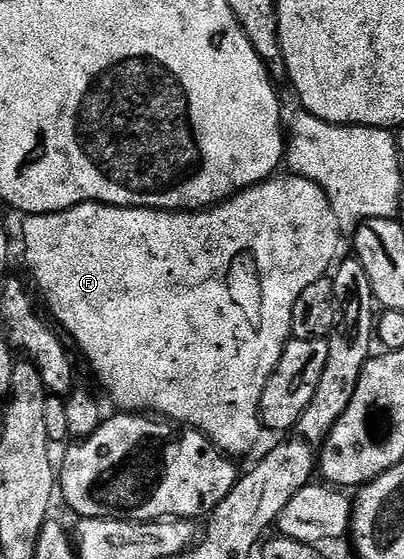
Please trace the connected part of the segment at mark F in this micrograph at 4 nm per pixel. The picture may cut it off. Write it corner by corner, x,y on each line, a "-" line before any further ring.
273,175
267,181
243,189
241,193
234,194
227,201
221,201
210,209
127,209
124,205
102,205
87,201
85,205
75,205
57,213
37,213
29,216
24,225
24,257
28,260
29,271
32,272
31,280
34,285
36,280
35,288
38,293
40,288
39,296
42,301
44,296
44,301
48,304
47,312
56,316
55,324
76,340
77,347
92,364
97,379
104,384
105,391
117,405
115,408
130,413
155,415
177,426
197,429
233,459
240,459
243,453
250,452
260,441
262,391
292,337
294,303
298,303
298,295
302,295
302,291
306,291
310,283
322,279
333,268
342,240
334,207
330,207
330,199
317,181
295,175
280,176

